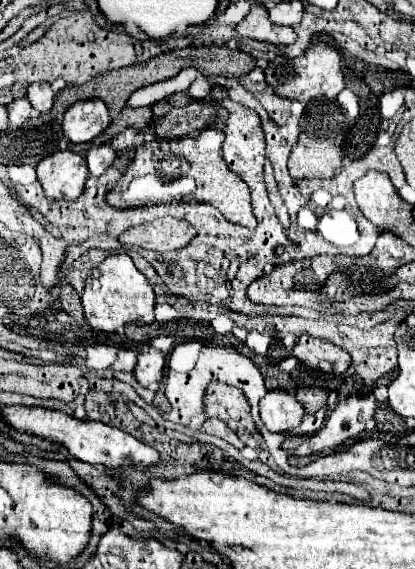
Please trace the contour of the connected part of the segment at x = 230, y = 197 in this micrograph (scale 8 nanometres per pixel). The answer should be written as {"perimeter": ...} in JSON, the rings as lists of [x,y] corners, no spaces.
{"perimeter":[[[204,129],[196,139],[156,139],[136,147],[134,161],[126,173],[118,179],[114,189],[106,195],[106,201],[116,209],[130,209],[140,205],[160,205],[170,201],[186,203],[210,203],[214,205],[230,223],[248,229],[256,227],[256,217],[250,205],[248,185],[228,169],[222,159],[224,133],[218,129]]]}

